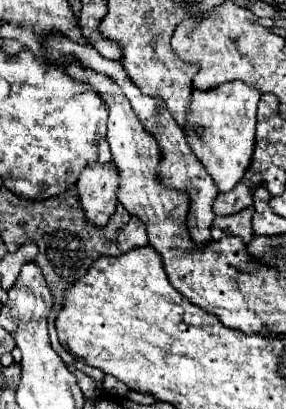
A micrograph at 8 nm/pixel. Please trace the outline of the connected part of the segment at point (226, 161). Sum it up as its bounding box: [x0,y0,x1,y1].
[184,82,260,192]

